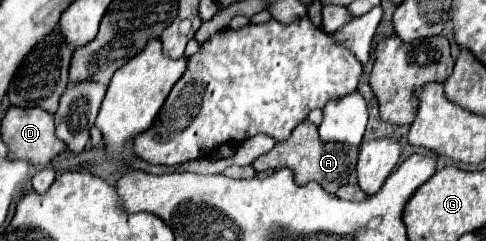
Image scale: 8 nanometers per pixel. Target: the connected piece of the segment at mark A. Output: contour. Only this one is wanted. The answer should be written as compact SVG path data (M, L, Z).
M302 121L290 135L288 141L276 143L272 151L260 155L252 167L256 171L268 171L268 169L280 169L280 167L288 167L294 173L294 181L304 185L310 181L316 181L318 185L322 185L328 193L336 193L336 189L340 189L340 185L348 183L348 177L352 173L352 169L356 167L356 159L358 159L358 149L356 147L348 147L342 143L322 143L318 137L318 127L310 121Z

